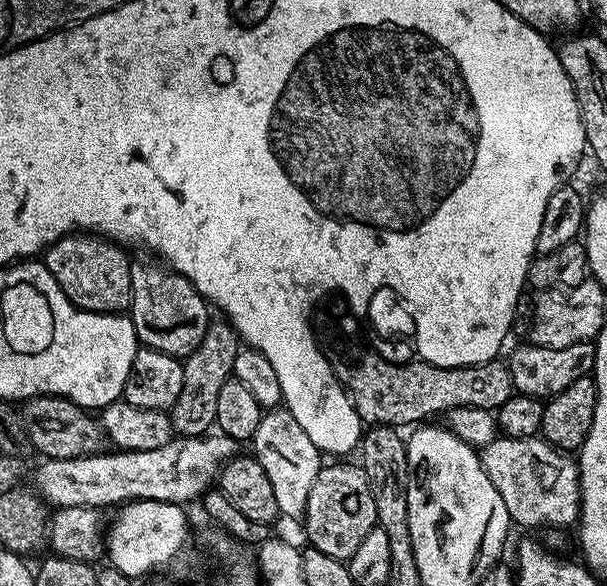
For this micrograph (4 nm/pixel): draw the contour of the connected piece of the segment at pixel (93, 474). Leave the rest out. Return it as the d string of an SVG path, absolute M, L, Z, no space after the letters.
M213 432L201 436L175 436L165 446L149 451L113 450L111 454L102 452L92 456L78 456L76 459L44 459L33 474L31 486L48 505L55 508L85 506L101 510L105 506L119 506L133 500L161 501L183 506L185 502L200 499L214 485L219 469L238 448L238 441L223 433Z

